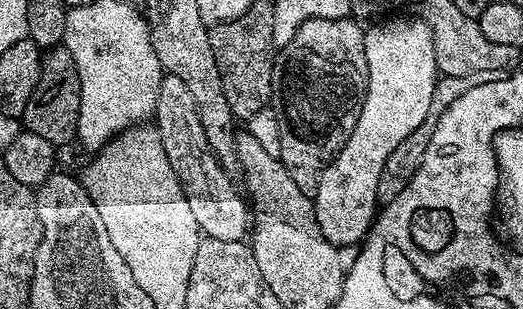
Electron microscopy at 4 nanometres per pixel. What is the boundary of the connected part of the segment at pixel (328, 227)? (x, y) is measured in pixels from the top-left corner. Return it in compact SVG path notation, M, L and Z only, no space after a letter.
M400 16L379 21L371 25L374 27L366 30L364 50L368 60L368 88L366 99L360 108L360 120L356 120L356 128L352 128L352 136L348 136L344 148L320 176L318 190L312 196L320 232L324 232L326 239L339 248L350 246L353 242L361 243L370 233L376 211L380 206L376 196L376 188L380 184L380 172L384 172L384 164L388 156L392 156L392 148L396 148L396 144L400 144L400 140L404 140L404 136L408 136L417 126L424 124L424 116L428 116L428 107L432 100L432 88L440 77L436 52L432 44L432 32L428 24L420 16L398 17Z

